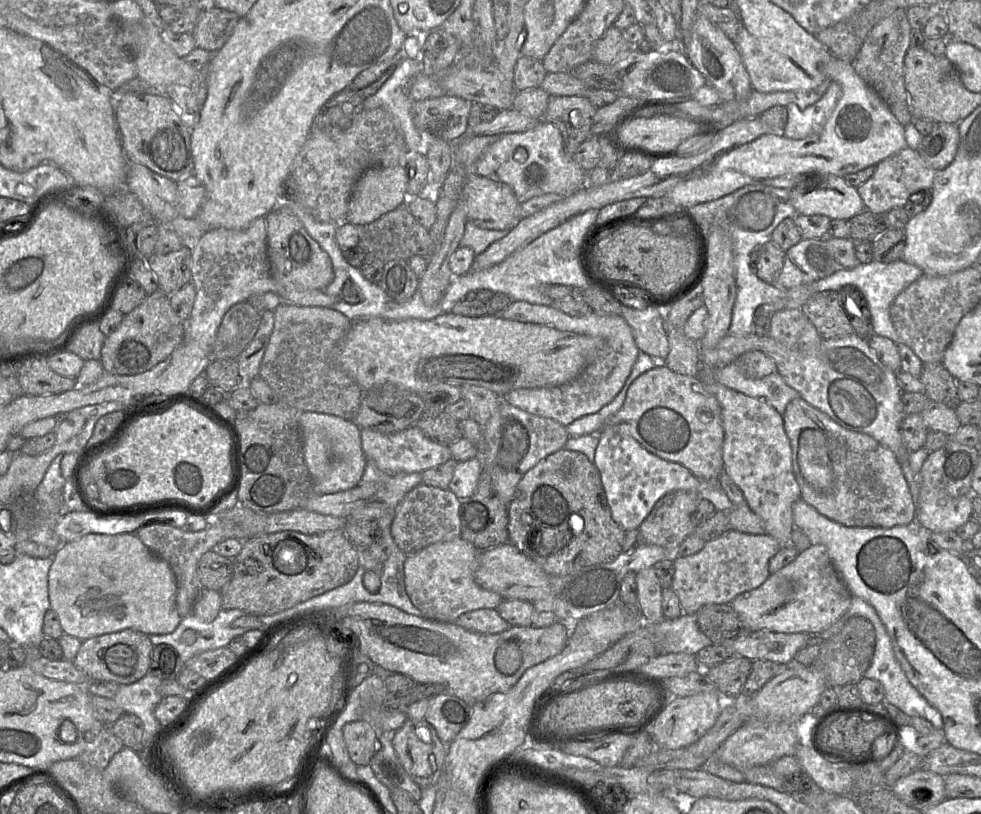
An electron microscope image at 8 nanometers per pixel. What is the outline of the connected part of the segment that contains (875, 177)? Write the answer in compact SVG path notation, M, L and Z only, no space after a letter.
M904 148L879 162L874 174L857 187L857 191L868 210L885 214L895 207L904 207L912 194L925 189L932 190L936 173L916 150Z

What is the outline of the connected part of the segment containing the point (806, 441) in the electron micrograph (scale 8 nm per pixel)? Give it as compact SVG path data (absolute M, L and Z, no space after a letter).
M798 397L790 401L783 414L783 423L785 432L789 438L792 449L792 464L793 472L800 488L800 499L815 508L819 513L826 516L830 520L850 527L876 527L876 528L891 528L894 526L912 526L916 524L916 503L910 491L909 484L903 473L901 464L898 462L895 454L886 446L880 444L871 436L847 430L828 415L813 407L802 398Z

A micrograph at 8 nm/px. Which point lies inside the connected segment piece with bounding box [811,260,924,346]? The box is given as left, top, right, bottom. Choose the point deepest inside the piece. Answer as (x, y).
(880, 283)

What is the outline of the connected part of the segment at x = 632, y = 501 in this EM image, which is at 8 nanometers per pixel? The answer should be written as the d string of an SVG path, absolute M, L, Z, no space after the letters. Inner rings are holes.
M614 427L599 432L594 465L597 467L613 520L625 531L639 529L655 504L674 491L698 492L701 485L689 469L679 463L664 460L642 447L635 439Z

